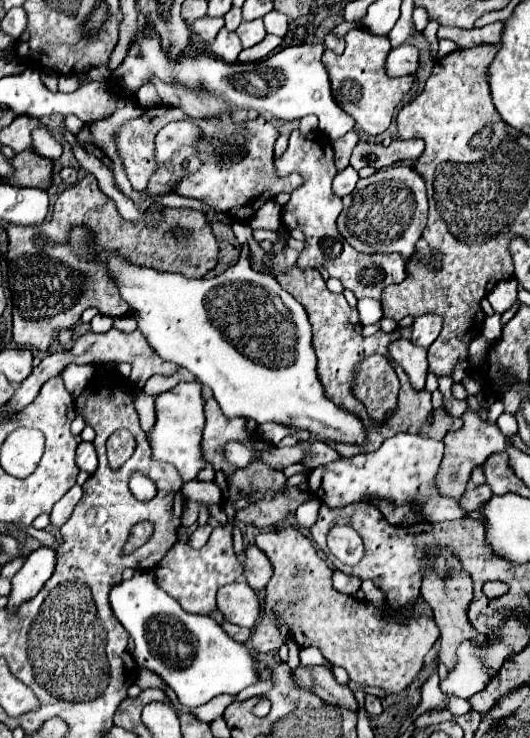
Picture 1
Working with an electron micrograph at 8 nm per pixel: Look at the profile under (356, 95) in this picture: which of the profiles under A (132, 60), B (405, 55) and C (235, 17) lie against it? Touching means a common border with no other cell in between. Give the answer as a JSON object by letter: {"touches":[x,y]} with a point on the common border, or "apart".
{"A":{"touches":[333,95]},"B":{"touches":[392,76]},"C":"apart"}

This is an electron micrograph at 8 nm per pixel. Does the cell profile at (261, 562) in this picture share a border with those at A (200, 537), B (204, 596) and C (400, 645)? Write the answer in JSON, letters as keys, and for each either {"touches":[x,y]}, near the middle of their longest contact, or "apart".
{"A":"apart","B":{"touches":[243,568]},"C":{"touches":[268,561]}}

